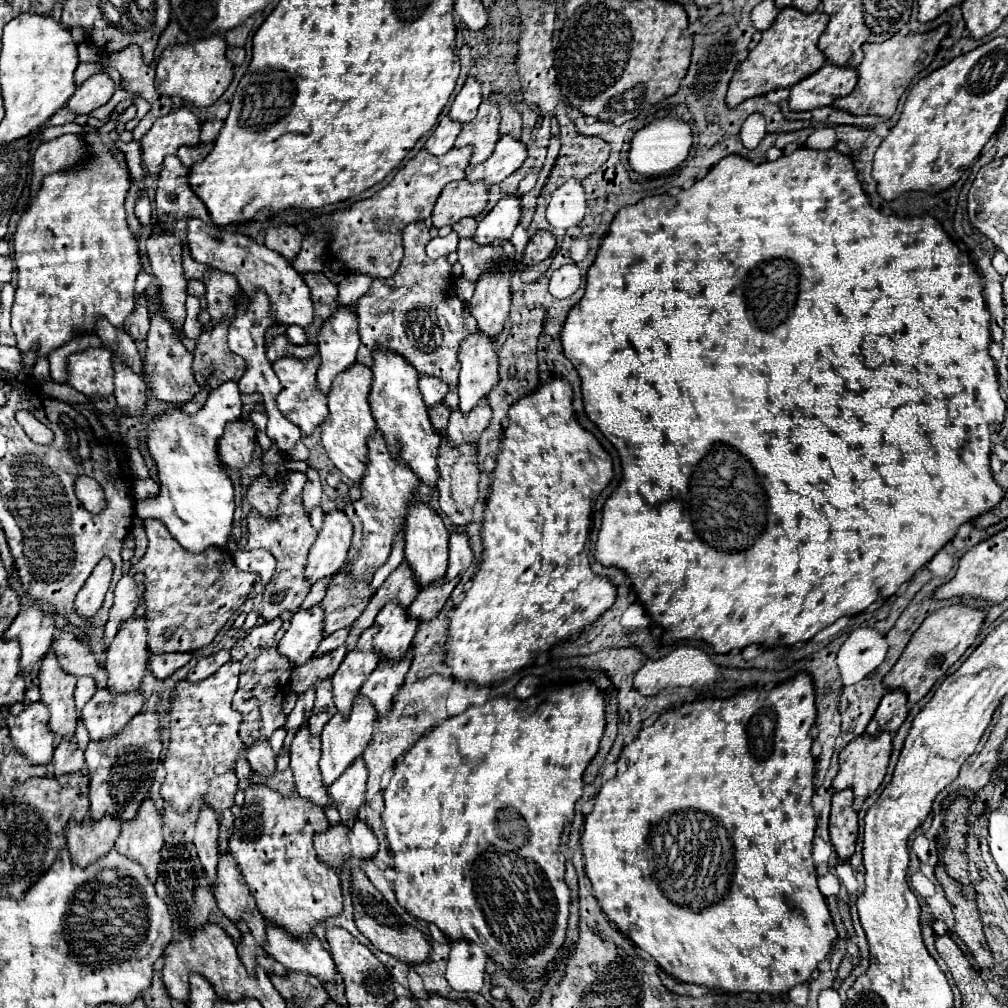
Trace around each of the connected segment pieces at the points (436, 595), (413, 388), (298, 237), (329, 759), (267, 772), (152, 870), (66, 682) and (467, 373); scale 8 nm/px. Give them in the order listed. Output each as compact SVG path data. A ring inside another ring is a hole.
M438 578L436 582L424 586L420 590L420 594L416 596L416 600L408 608L410 616L416 616L418 620L430 620L430 618L438 616L438 612L442 610L442 606L450 598L450 594L452 594L454 586L458 584L458 580L460 578L454 578L454 580Z
M376 346L372 352L372 388L370 388L370 410L376 420L378 430L388 440L388 446L398 456L400 462L408 464L412 472L428 484L434 484L438 478L436 472L436 456L440 436L432 432L432 422L428 420L426 404L418 390L418 372L416 368L398 352L390 348ZM400 448L400 452L398 452Z
M270 222L270 228L266 232L266 242L270 250L282 254L288 262L292 262L302 246L302 234L296 230L296 226L274 226Z
M356 696L352 712L348 718L344 718L340 712L336 712L326 726L322 728L322 758L320 758L320 770L322 770L322 780L324 786L330 786L358 756L362 756L364 748L368 746L368 742L372 740L372 732L374 732L374 722L376 722L376 708L366 700L366 696Z
M260 738L252 746L246 748L246 760L250 762L252 770L262 776L272 776L276 772L276 754L266 738Z
M146 798L140 804L136 818L122 824L116 848L120 848L120 852L128 854L132 860L138 860L148 872L148 878L156 882L156 868L160 864L162 844L162 814L154 806L154 802Z
M56 650L44 656L40 666L40 700L48 704L50 710L50 730L56 738L72 736L76 730L76 708L74 708L74 688L76 676L62 670L56 658Z
M484 332L470 334L460 346L460 408L468 414L480 398L500 382L498 374L498 350L496 340Z

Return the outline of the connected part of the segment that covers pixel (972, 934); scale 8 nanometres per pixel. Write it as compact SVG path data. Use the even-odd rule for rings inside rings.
M940 864L936 866L934 874L946 892L948 902L952 904L952 912L954 912L954 920L956 920L956 934L968 946L976 964L980 968L990 968L992 966L992 952L990 952L986 938L984 938L984 932L982 932L980 914L976 908L976 892L974 892L972 884L964 886L960 882L952 880Z

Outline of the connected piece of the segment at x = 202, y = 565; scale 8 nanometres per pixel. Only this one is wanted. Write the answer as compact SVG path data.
M144 520L148 534L146 556L132 566L134 574L144 574L144 604L148 624L148 650L152 654L194 652L208 646L224 624L232 618L238 606L244 604L256 582L256 574L242 572L234 566L232 554L220 548L206 548L202 554L192 554L166 532L158 520Z

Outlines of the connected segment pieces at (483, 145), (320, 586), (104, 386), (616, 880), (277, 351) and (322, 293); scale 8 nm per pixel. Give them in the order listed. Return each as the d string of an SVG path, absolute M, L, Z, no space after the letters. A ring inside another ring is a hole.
M494 96L482 100L482 106L478 110L478 116L464 124L460 136L456 138L454 146L474 146L474 154L470 164L484 162L492 152L500 138L500 108Z
M332 576L330 578L324 578L324 580L318 580L316 584L312 585L312 592L308 594L308 598L302 603L301 609L307 610L310 609L310 606L322 602L324 600L324 594L326 594L326 588L330 586L330 582L332 582Z
M86 348L68 356L66 384L94 400L108 398L114 392L112 354L106 348Z
M798 674L794 676L788 684L782 684L782 686L776 686L774 690L746 690L742 692L740 696L734 696L730 700L696 700L692 704L684 704L680 710L668 710L662 714L662 718L658 718L652 726L648 728L642 728L640 736L628 744L618 760L618 774L616 778L608 780L598 798L596 798L596 804L594 804L594 810L592 814L586 816L586 822L584 822L584 832L582 832L582 854L584 854L584 860L586 860L586 876L594 888L594 896L602 908L602 912L608 916L608 920L612 924L616 924L620 928L620 932L624 932L638 948L642 948L644 952L648 952L658 964L660 968L670 974L672 978L676 978L678 982L684 982L684 984L698 984L698 986L706 986L710 990L720 990L720 992L732 992L732 994L740 994L740 992L754 992L754 994L786 994L794 984L800 984L800 982L808 982L810 980L810 974L818 968L818 964L832 952L832 944L834 940L838 938L836 934L836 928L832 924L832 918L830 918L830 912L828 912L828 906L826 906L826 900L824 896L820 894L818 886L816 886L816 866L814 866L814 860L812 860L812 838L814 838L814 830L816 830L816 816L814 816L814 808L812 808L812 796L814 796L814 758L810 756L810 746L812 746L812 738L808 736L808 730L812 728L816 720L816 708L814 708L814 696L812 696L812 680L808 674Z
M278 334L278 336L267 345L266 356L268 356L270 362L274 362L274 360L282 358L282 356L308 358L308 356L312 356L314 350L316 350L314 344L308 344L308 346L302 348L302 346L292 344L292 342L286 338L286 334Z
M304 272L302 278L304 278L304 282L310 288L312 302L318 302L318 304L336 304L338 286L332 284L322 272Z

